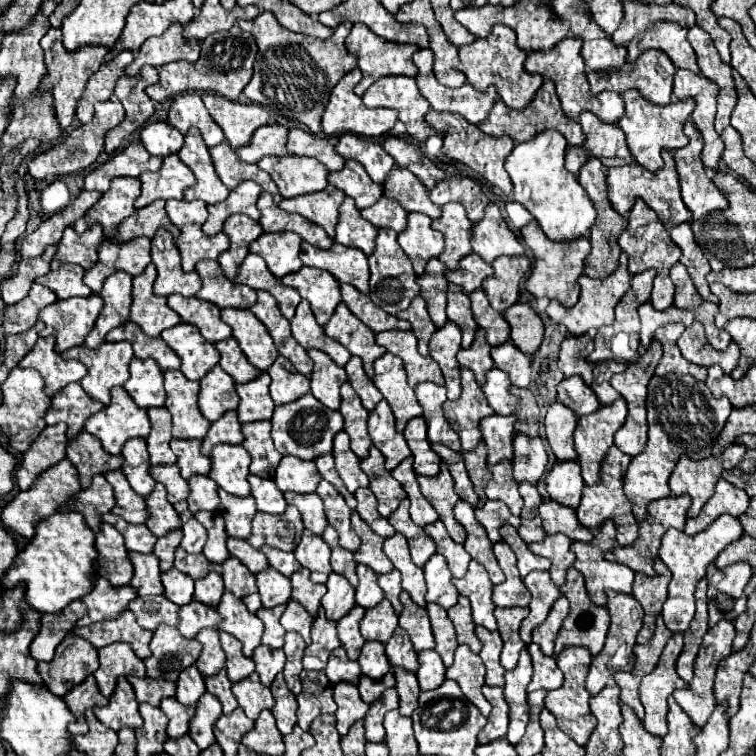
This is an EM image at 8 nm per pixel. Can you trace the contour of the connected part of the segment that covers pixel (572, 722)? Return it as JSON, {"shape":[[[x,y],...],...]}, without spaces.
{"shape":[[[567,648],[567,650],[563,650],[559,654],[557,664],[559,664],[563,676],[565,676],[565,682],[563,682],[561,688],[547,692],[545,706],[555,714],[559,728],[567,736],[571,736],[579,746],[585,746],[587,740],[589,740],[589,736],[591,736],[591,732],[593,732],[593,728],[595,728],[595,724],[597,724],[595,716],[589,710],[589,698],[591,698],[591,694],[585,688],[585,678],[587,678],[589,664],[591,664],[591,654],[585,648]]]}

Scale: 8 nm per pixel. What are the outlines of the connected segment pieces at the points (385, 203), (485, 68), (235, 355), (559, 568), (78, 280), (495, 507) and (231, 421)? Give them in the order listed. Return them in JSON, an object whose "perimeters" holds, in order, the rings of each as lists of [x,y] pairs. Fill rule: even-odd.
{"perimeters":[[[[383,196],[377,204],[361,210],[361,214],[377,228],[393,228],[395,232],[403,232],[407,228],[407,210],[387,196]]],[[[503,24],[491,28],[489,36],[483,40],[475,40],[473,44],[459,48],[461,72],[467,76],[467,82],[475,86],[475,90],[485,92],[489,86],[495,86],[501,100],[511,110],[523,110],[531,104],[535,92],[541,88],[543,78],[539,74],[529,74],[523,68],[527,54],[515,46],[515,32]]],[[[227,338],[223,342],[217,342],[215,348],[221,354],[219,366],[237,382],[237,384],[245,384],[255,380],[261,370],[257,370],[255,366],[251,366],[251,362],[245,358],[243,350],[239,348],[239,344],[235,342],[235,338]]],[[[551,534],[545,536],[543,542],[529,544],[529,550],[537,556],[545,556],[551,560],[551,580],[555,586],[561,586],[565,582],[565,572],[573,566],[575,554],[569,550],[571,540],[565,534]]],[[[63,264],[59,270],[49,272],[35,282],[51,288],[59,300],[73,298],[73,296],[89,296],[91,290],[83,284],[83,274],[85,270],[75,264]]],[[[487,500],[487,502],[483,504],[483,508],[477,508],[477,510],[475,510],[475,516],[477,516],[477,520],[483,524],[483,528],[487,530],[487,536],[489,536],[489,540],[491,540],[493,544],[501,542],[499,528],[501,528],[503,524],[511,524],[511,526],[515,526],[515,528],[519,528],[521,524],[521,518],[513,516],[513,514],[509,512],[509,508],[507,508],[503,502],[499,502],[499,500]]],[[[235,412],[223,414],[219,420],[211,422],[207,436],[203,438],[201,450],[205,456],[211,454],[211,448],[217,444],[241,444],[243,434],[241,434],[241,424],[237,420]]]]}

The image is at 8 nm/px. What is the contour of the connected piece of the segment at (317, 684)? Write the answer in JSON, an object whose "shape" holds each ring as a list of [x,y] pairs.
{"shape":[[[301,672],[303,690],[297,696],[297,718],[303,730],[309,730],[311,722],[321,714],[335,714],[337,706],[333,702],[333,684],[327,680],[325,672]]]}

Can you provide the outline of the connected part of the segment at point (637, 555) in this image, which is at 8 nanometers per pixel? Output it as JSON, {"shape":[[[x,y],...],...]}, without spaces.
{"shape":[[[667,496],[667,498],[659,498],[655,502],[651,502],[647,506],[647,518],[639,522],[639,538],[631,544],[631,546],[615,546],[613,550],[609,550],[605,554],[605,558],[609,562],[619,562],[619,564],[625,564],[629,566],[633,572],[643,572],[647,576],[653,576],[657,574],[655,568],[653,568],[653,562],[657,558],[657,550],[659,550],[659,544],[661,544],[661,538],[663,534],[669,530],[669,528],[677,528],[677,530],[683,530],[685,528],[685,520],[687,520],[687,510],[691,506],[691,500],[689,496]]]}

